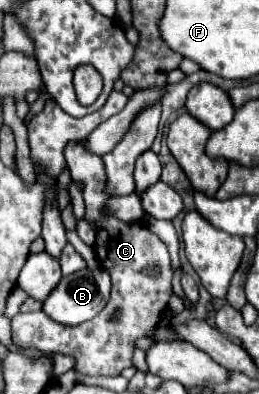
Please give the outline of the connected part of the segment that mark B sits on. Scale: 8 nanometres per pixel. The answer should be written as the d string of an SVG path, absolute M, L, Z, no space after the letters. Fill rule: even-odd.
M103 268L79 270L71 276L61 278L59 286L43 302L43 312L61 324L81 324L95 318L103 310L103 306L109 300L109 290L111 290L111 280Z

